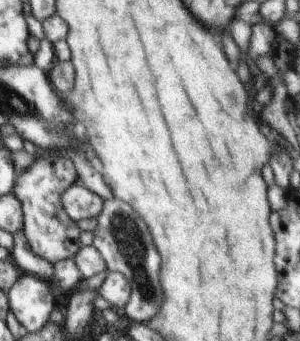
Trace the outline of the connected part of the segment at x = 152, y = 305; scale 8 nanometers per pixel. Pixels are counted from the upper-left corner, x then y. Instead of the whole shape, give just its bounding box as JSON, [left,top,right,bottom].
[92,197,163,324]

